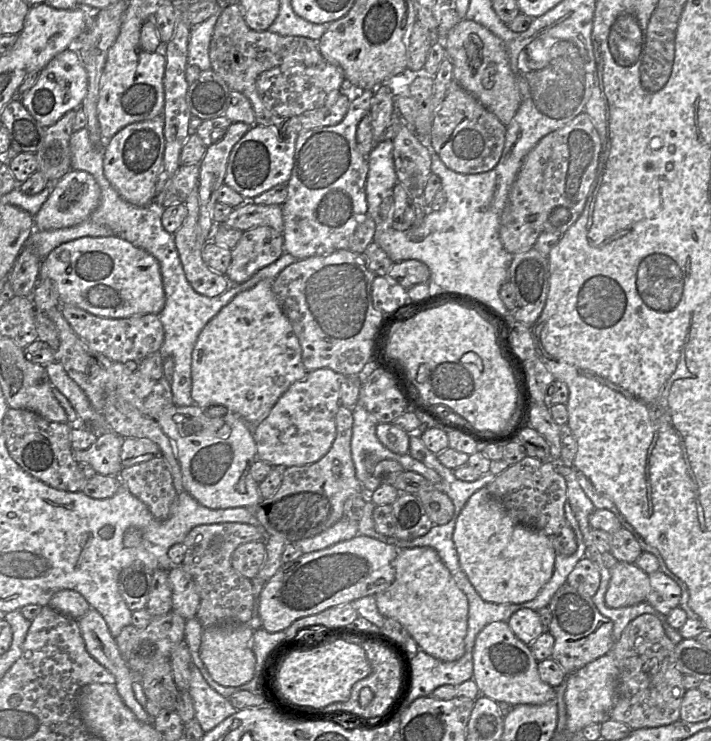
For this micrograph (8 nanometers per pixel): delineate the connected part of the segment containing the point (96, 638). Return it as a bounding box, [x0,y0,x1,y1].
[76,608,154,724]

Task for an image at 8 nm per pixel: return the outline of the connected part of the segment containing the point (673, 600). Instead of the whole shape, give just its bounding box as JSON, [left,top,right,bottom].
[645,570,681,616]

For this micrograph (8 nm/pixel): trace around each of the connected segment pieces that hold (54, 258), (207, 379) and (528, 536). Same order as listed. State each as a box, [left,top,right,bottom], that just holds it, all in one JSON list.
[[39,236,166,318],[191,279,308,427],[453,487,556,604]]

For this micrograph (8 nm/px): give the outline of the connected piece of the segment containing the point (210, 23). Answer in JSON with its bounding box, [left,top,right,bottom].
[188,5,226,71]

